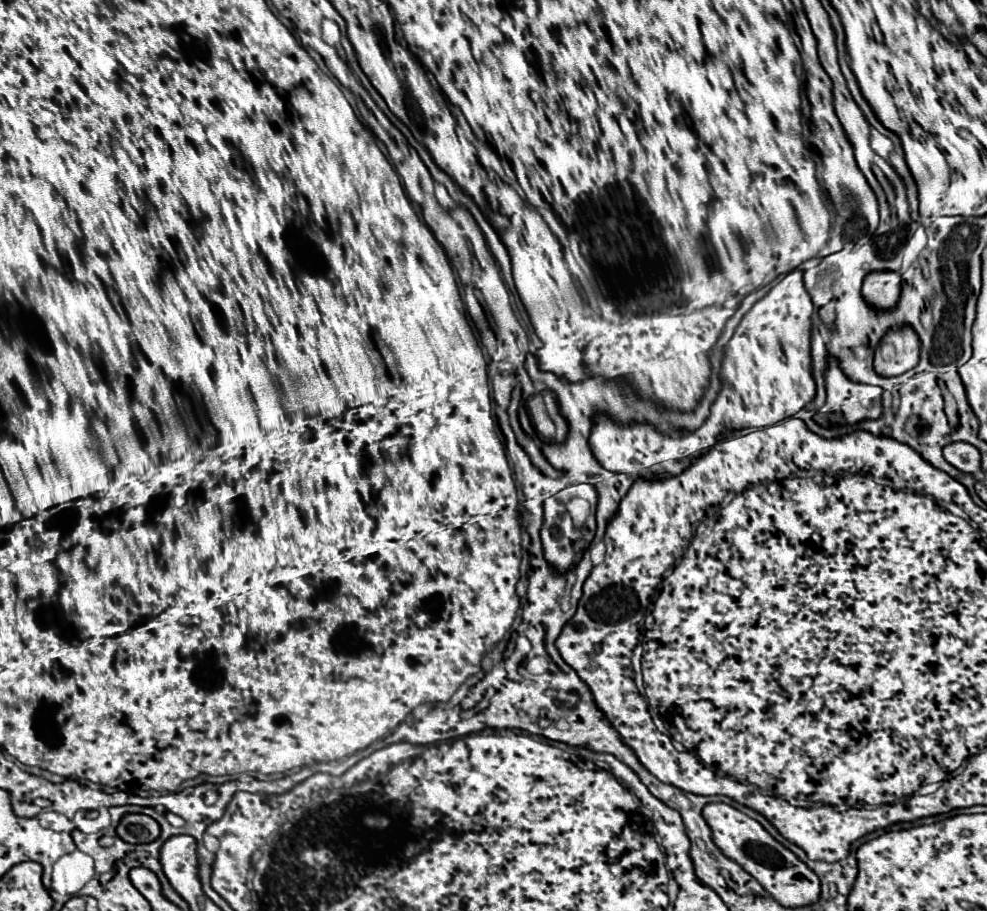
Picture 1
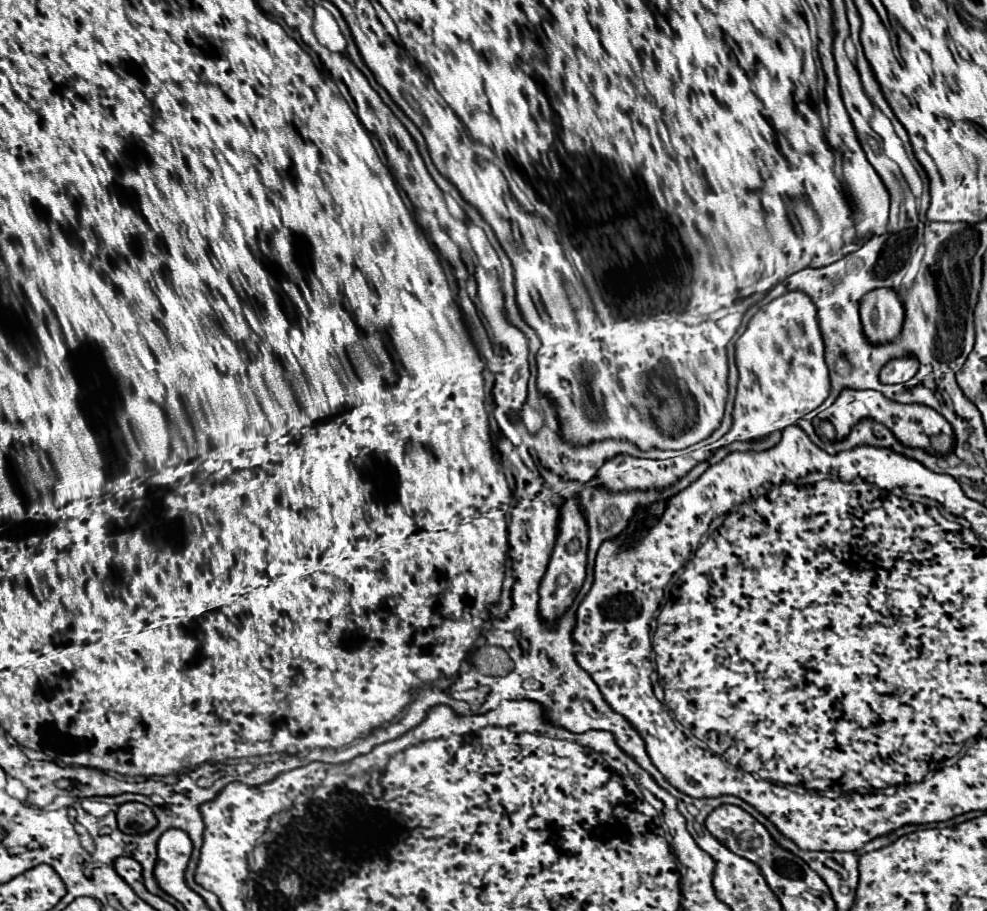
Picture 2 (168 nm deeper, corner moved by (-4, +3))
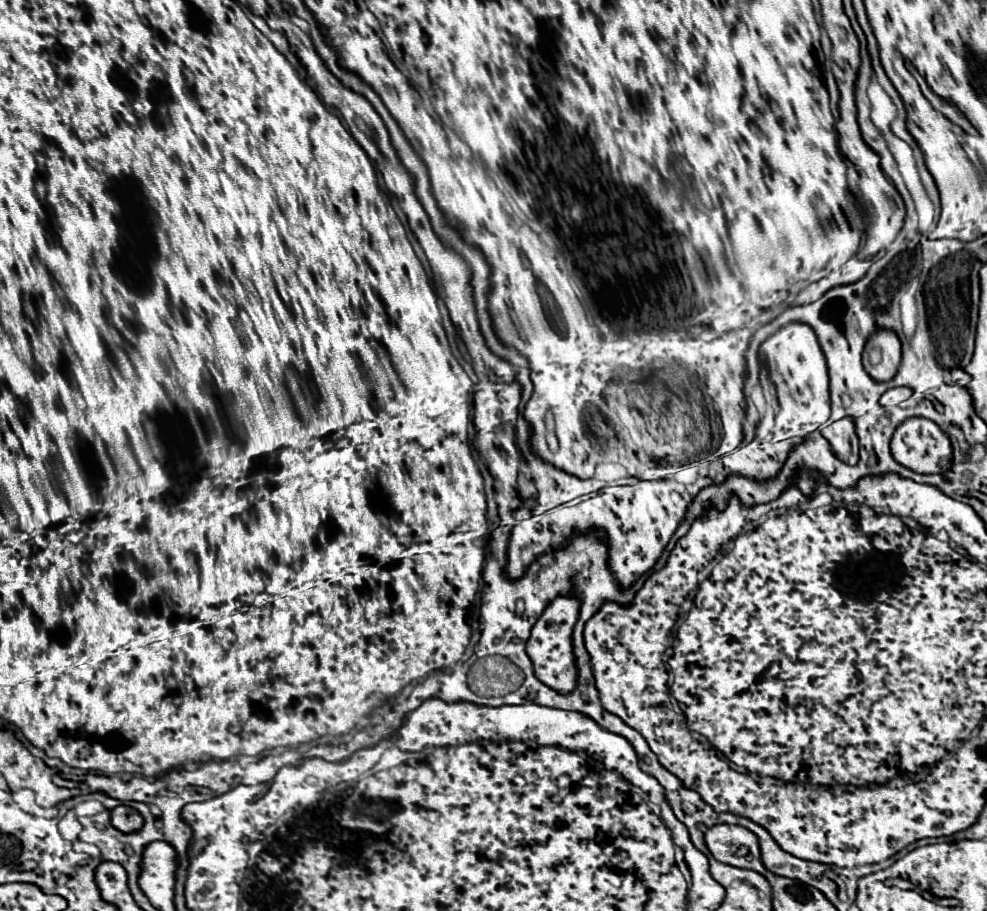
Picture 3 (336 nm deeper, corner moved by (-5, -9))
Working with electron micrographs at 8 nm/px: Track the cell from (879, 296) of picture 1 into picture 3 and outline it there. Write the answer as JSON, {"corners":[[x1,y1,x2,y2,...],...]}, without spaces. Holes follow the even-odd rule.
{"corners":[[878,330,864,348,864,370,876,382,888,382,900,366,900,340,890,330]]}

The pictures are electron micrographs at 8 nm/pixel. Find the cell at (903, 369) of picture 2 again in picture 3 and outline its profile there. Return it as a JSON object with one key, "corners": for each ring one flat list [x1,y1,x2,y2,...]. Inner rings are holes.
{"corners":[[892,388,888,392,884,392,884,396,880,398,880,406,896,406,904,400,908,400,912,396,910,388]]}

